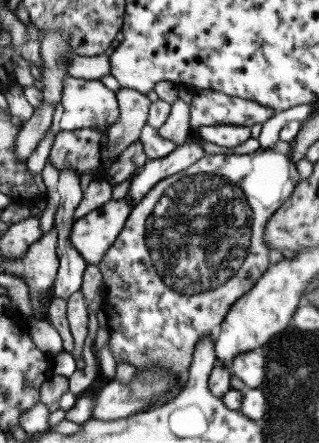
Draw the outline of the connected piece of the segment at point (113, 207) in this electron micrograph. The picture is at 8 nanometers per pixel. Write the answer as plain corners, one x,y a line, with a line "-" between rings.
124,198
110,199
73,222
68,242
72,242
74,250
79,252
86,265
97,266
102,254
118,236
130,209
134,206
128,204

